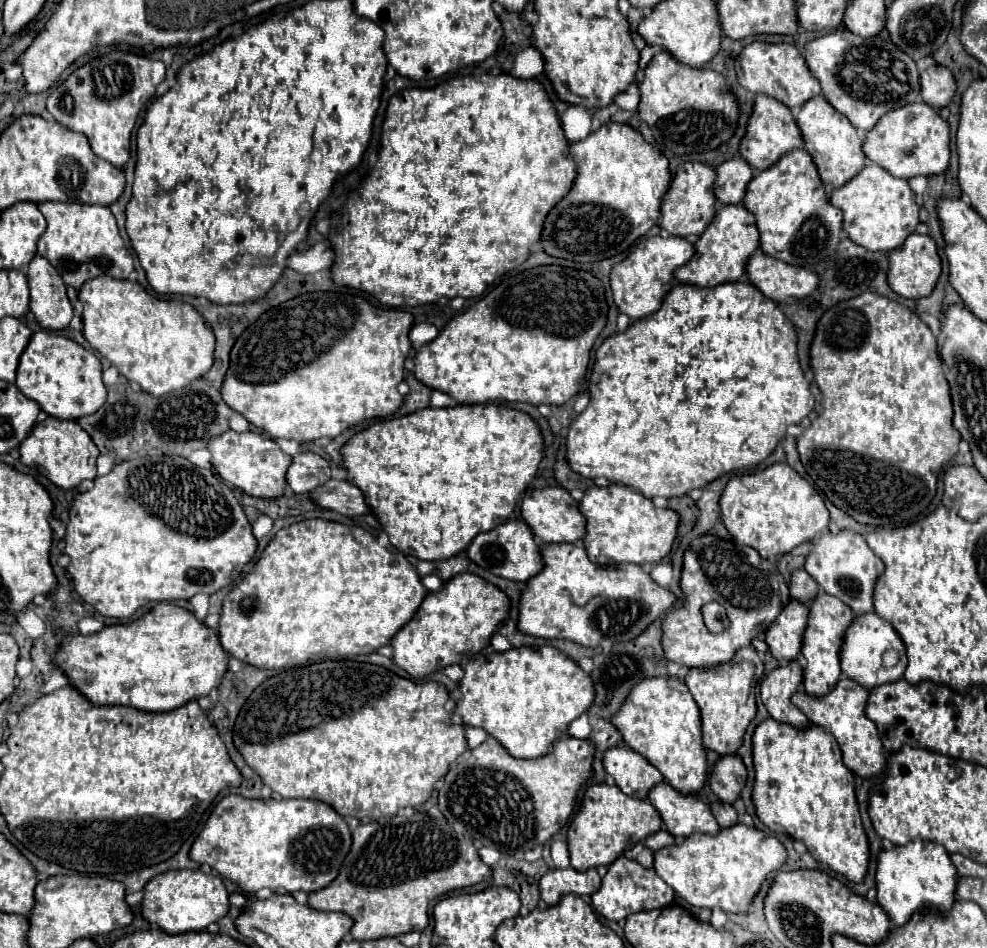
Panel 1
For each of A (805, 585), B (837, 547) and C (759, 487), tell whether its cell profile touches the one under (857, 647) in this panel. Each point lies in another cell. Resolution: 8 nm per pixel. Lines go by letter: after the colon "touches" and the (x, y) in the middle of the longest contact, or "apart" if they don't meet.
A: apart
B: touches (863, 612)
C: apart

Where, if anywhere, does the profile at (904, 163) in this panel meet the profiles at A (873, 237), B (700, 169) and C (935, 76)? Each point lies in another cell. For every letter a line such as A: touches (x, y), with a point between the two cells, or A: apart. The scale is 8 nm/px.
A: touches (886, 170)
B: apart
C: touches (929, 104)

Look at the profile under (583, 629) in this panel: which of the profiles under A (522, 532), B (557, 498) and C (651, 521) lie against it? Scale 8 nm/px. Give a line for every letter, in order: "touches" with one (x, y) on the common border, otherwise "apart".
A: touches (542, 563)
B: touches (560, 542)
C: touches (608, 565)

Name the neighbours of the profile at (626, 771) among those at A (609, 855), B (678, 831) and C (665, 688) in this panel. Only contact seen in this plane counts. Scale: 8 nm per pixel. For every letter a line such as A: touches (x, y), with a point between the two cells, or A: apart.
A: touches (628, 794)
B: touches (652, 787)
C: touches (645, 758)

